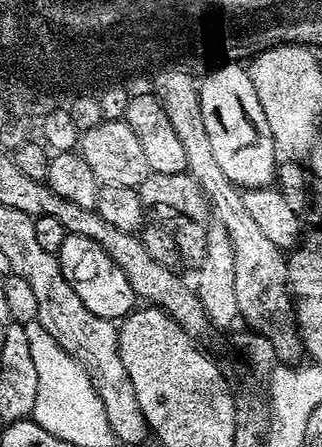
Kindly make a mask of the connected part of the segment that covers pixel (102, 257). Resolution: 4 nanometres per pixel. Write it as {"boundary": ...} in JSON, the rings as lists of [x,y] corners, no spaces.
{"boundary":[[[66,235],[59,259],[63,278],[67,278],[71,290],[79,294],[79,302],[83,302],[83,306],[87,306],[91,314],[99,314],[99,318],[120,322],[133,311],[135,297],[131,282],[127,282],[127,274],[123,274],[119,266],[115,266],[115,262],[109,257],[107,250],[99,246],[99,242],[82,236]]]}

